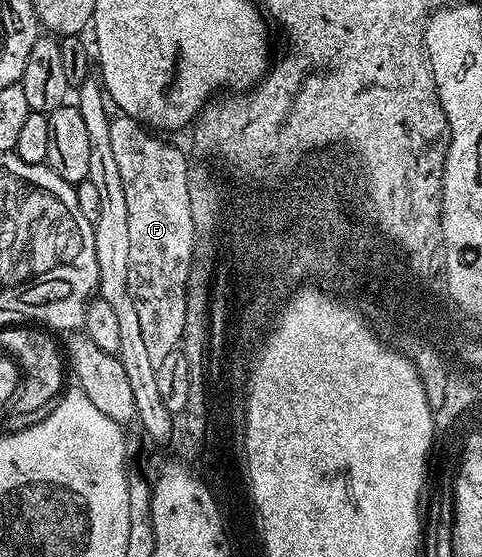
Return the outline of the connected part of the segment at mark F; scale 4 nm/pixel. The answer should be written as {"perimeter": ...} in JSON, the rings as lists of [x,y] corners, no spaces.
{"perimeter":[[[114,116],[111,120],[111,148],[115,164],[119,167],[119,179],[123,179],[123,195],[127,199],[127,223],[131,238],[131,263],[127,271],[127,287],[131,303],[139,319],[139,328],[147,356],[159,366],[167,355],[180,346],[186,318],[189,273],[195,264],[197,248],[197,224],[193,218],[194,186],[191,182],[191,161],[181,149],[160,141],[156,132],[150,131],[134,117]]]}

